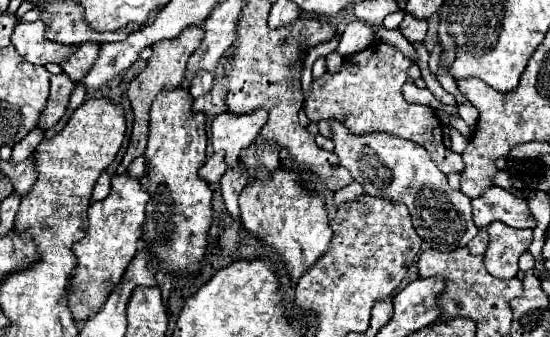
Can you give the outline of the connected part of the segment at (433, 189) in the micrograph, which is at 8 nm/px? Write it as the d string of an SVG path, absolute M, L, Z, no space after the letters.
M329 118L329 126L331 140L335 142L335 154L351 172L353 180L359 182L371 196L405 204L415 232L429 248L453 252L461 246L467 246L467 242L477 236L479 230L471 216L471 200L463 192L449 188L447 176L443 176L443 172L431 162L423 146L383 132L358 136L347 130L347 126L337 118Z

